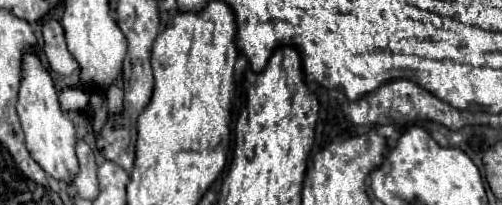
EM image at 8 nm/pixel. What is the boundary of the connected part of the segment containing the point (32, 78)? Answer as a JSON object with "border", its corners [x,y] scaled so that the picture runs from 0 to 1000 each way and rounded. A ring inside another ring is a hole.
{"border":[[[60,259],[44,298],[44,405],[36,463],[36,561],[44,600],[44,639],[52,659],[52,727],[60,737],[64,776],[112,883],[143,893],[155,844],[155,776],[147,746],[151,659],[143,590],[124,551],[116,502],[116,454],[108,434],[104,376],[88,346],[80,278]]]}

